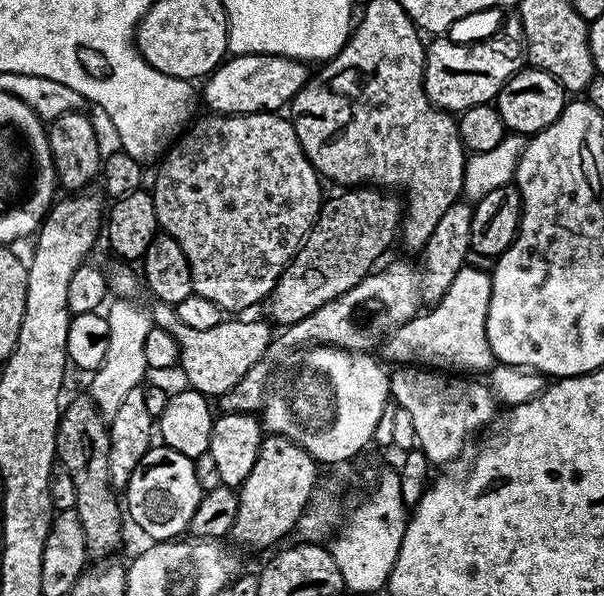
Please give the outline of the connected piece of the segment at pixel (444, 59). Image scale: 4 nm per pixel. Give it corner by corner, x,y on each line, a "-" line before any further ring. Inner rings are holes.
517,16
507,19
498,34
470,46
452,42
449,36
437,36
428,43
425,52
425,91
433,105
446,112
483,106
496,99
509,77
522,69
526,58
525,33

